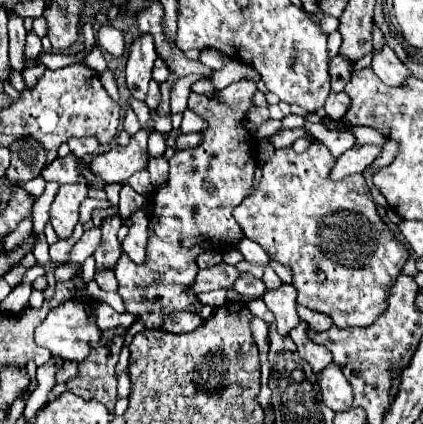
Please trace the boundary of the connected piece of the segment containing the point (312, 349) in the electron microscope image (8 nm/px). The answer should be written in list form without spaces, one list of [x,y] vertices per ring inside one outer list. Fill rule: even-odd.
[[[301,322],[293,332],[291,332],[291,338],[297,346],[297,352],[299,356],[313,368],[315,374],[319,374],[321,370],[325,370],[329,364],[331,364],[331,352],[325,348],[325,346],[319,346],[315,342],[309,340],[307,332],[305,332],[305,322]]]

